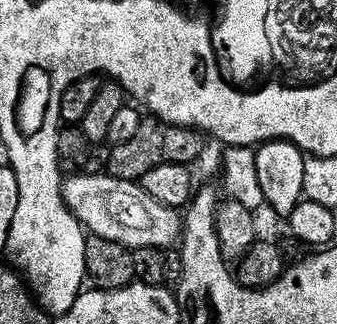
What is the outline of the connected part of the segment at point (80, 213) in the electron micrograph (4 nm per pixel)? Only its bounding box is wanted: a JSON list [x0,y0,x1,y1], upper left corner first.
[65,172,183,250]

